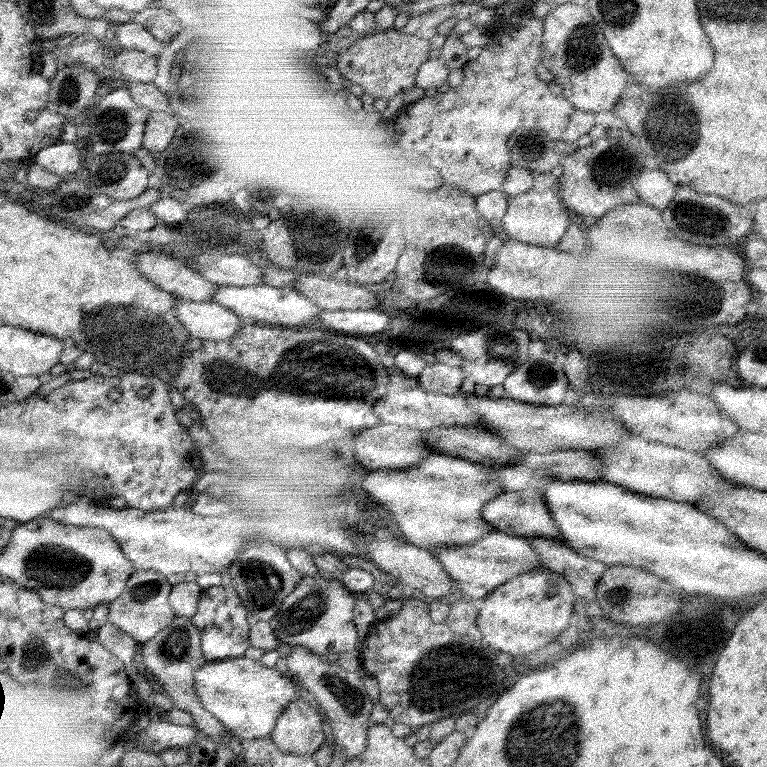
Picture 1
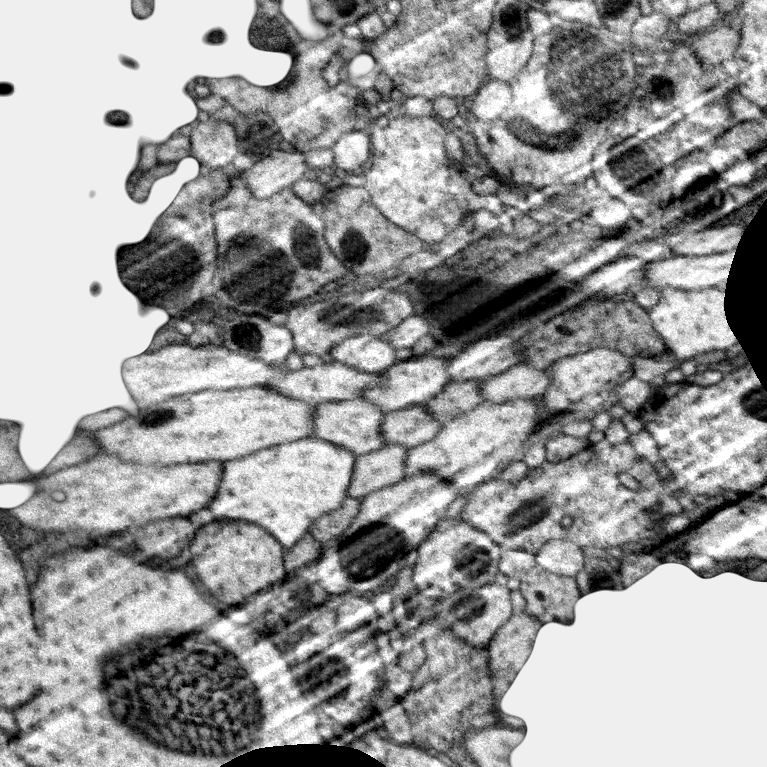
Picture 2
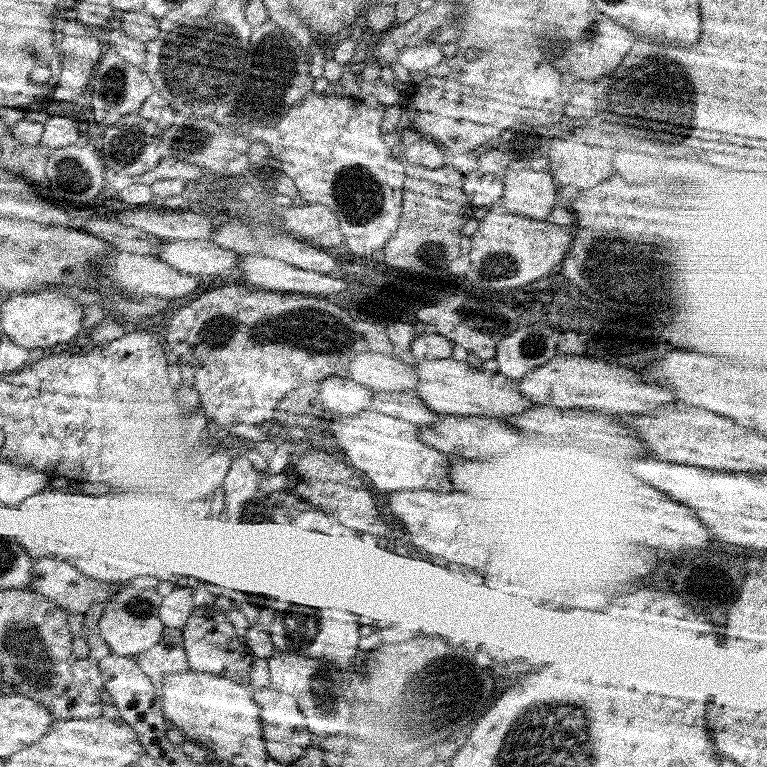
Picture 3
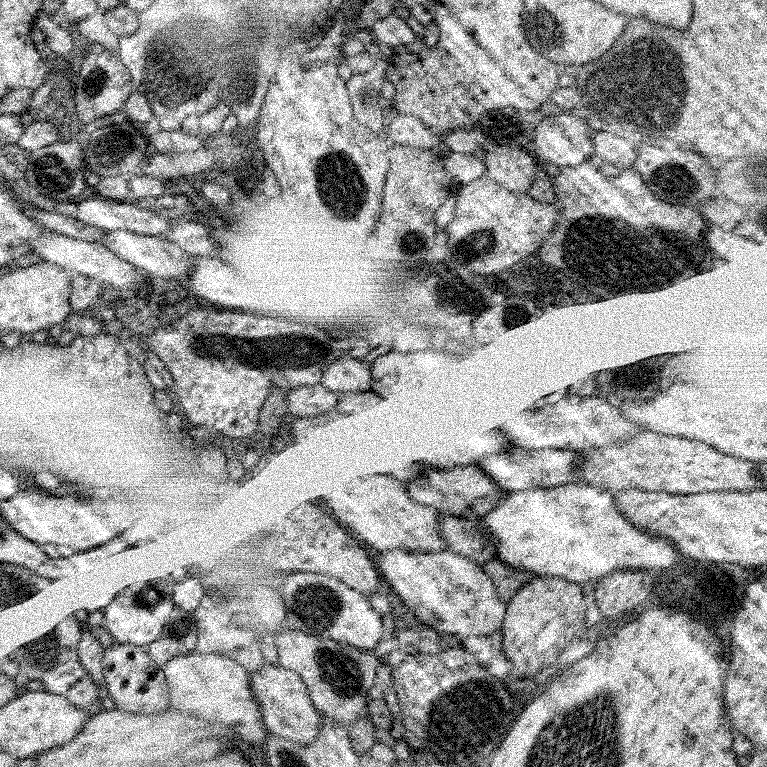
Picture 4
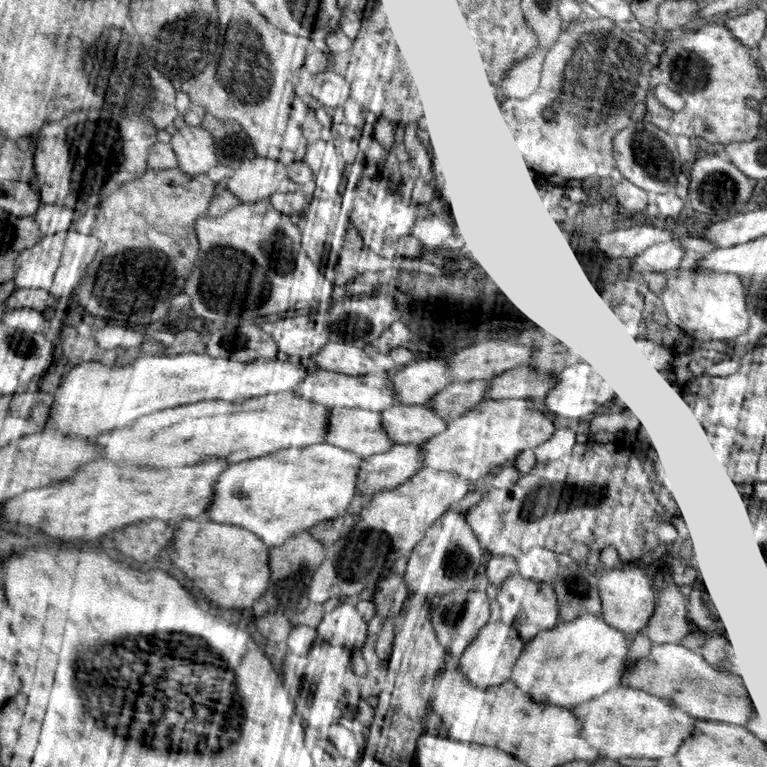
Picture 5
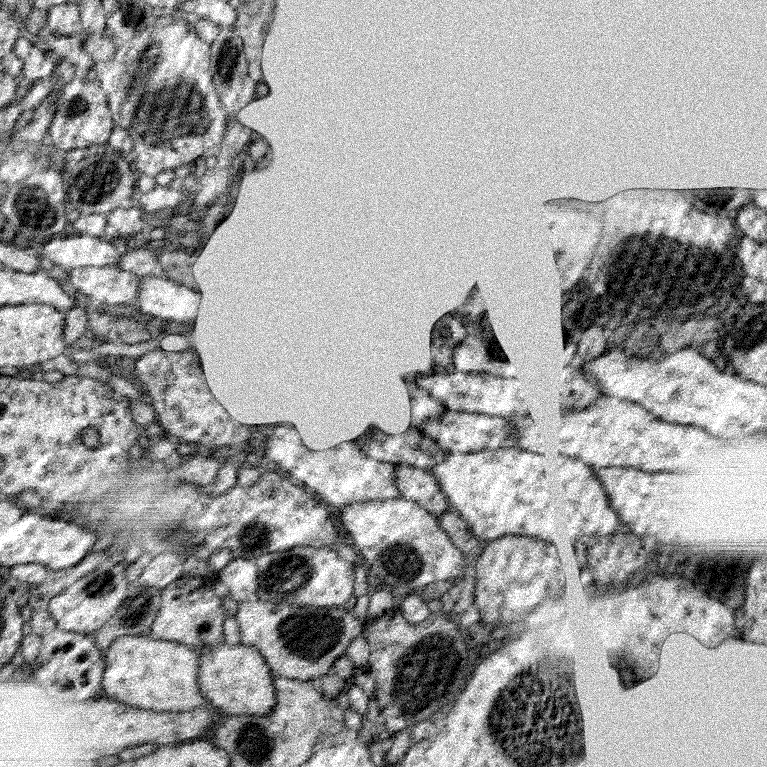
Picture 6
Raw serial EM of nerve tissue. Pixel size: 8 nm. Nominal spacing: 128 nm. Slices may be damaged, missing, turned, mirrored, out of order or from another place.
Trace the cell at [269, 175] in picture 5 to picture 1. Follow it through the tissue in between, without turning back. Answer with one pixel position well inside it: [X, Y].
[540, 219]

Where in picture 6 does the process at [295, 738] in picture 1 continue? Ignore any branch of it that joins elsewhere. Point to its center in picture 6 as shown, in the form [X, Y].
[236, 676]

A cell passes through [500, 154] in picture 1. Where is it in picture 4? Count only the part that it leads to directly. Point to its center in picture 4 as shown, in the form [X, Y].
[485, 62]

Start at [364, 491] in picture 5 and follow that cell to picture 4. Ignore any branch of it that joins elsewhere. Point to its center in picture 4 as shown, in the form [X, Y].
[464, 537]

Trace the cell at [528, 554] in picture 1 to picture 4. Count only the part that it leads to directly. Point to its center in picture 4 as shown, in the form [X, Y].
[448, 592]

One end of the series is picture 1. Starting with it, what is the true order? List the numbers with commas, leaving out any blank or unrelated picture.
1, 3, 4, 6, 2, 5

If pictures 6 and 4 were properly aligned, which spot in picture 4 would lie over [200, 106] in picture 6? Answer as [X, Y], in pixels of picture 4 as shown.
[217, 61]

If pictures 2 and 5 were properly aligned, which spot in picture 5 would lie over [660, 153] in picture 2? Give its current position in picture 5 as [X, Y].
[679, 143]

